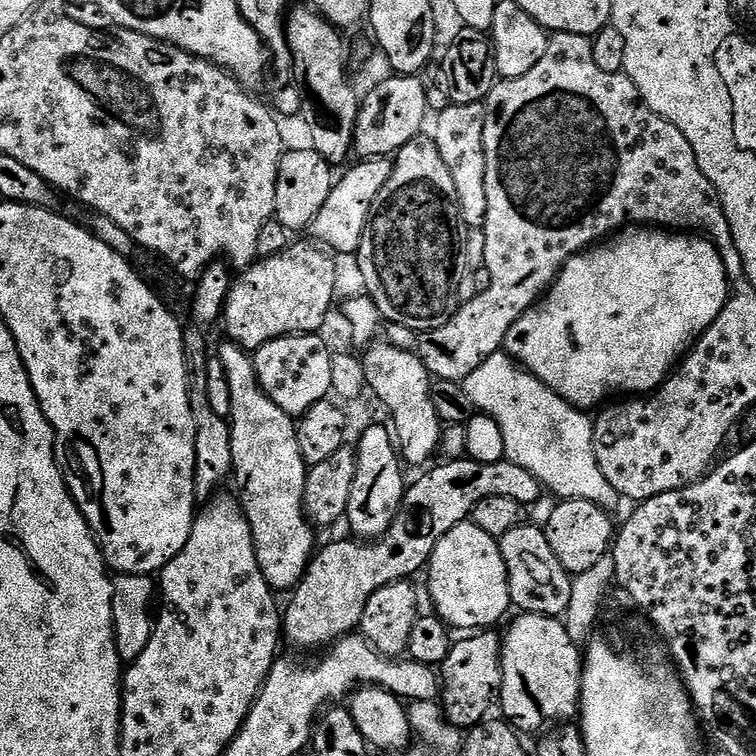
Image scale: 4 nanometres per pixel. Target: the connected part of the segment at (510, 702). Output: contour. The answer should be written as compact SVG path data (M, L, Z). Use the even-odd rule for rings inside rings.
M520 612L517 620L505 631L502 636L500 645L500 665L502 666L502 686L500 687L500 698L498 708L501 708L503 719L507 720L517 732L527 734L527 732L543 733L545 730L551 729L553 726L563 725L565 722L577 715L580 711L580 683L582 682L582 674L584 673L584 658L582 655L581 645L570 642L570 634L566 634L563 623L557 617L543 616L542 614L534 614L533 612Z

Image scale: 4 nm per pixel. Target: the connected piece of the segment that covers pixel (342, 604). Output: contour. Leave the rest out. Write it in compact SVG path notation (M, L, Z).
M465 458L462 460L444 460L440 462L437 468L429 467L428 473L425 476L420 476L416 481L409 483L407 485L404 500L400 504L400 515L397 516L396 520L390 526L390 530L386 530L386 534L375 537L371 542L361 542L356 538L347 538L348 540L336 540L333 544L328 544L324 549L321 547L319 551L315 553L312 557L312 561L308 563L308 569L305 570L303 578L300 579L299 584L295 588L291 589L290 596L292 596L292 601L289 602L288 608L283 609L282 612L282 636L285 641L288 640L296 648L301 648L304 652L312 652L315 648L320 648L319 650L327 649L329 646L336 643L337 640L341 640L343 636L351 636L353 633L359 629L360 623L362 622L362 610L366 610L366 602L370 602L370 594L374 594L374 590L382 590L382 586L387 584L393 584L399 580L411 581L413 579L412 575L415 572L423 573L428 567L428 559L434 554L434 550L438 546L438 542L442 542L442 538L446 534L450 534L450 530L454 530L454 526L465 523L471 517L474 506L478 506L478 502L482 502L482 498L514 498L514 502L525 506L531 506L531 504L536 504L540 500L540 495L546 492L543 484L538 482L538 478L534 478L534 474L530 474L530 470L522 470L522 466L518 466L514 462L510 462L507 458L490 462L478 462Z

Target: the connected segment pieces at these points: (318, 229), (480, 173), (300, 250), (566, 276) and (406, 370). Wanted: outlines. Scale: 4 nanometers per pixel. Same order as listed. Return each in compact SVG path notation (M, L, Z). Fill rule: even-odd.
M388 158L361 159L341 180L339 177L330 190L330 198L326 198L326 206L322 206L322 210L318 210L318 218L314 218L311 239L336 254L359 253L372 203L374 198L378 198L382 186L386 186L392 165L393 161Z
M481 103L448 104L436 120L432 139L442 160L454 178L457 204L465 227L481 229L486 218L485 152L482 134L485 130L484 107Z
M289 243L286 250L273 256L257 259L251 266L243 269L233 279L232 288L224 303L222 329L229 341L245 350L255 350L274 342L283 336L306 336L319 333L325 327L327 314L333 311L335 294L335 259L331 251L325 250L319 243Z
M629 226L615 233L611 238L597 243L576 256L571 256L556 275L551 288L533 304L530 310L522 314L522 318L518 318L518 322L514 322L514 326L510 326L504 339L503 351L511 356L521 368L525 368L532 376L537 376L547 388L554 390L554 394L558 394L575 408L592 410L595 404L603 405L605 401L612 398L607 398L607 396L612 396L615 392L647 394L656 391L668 379L685 353L700 339L700 335L712 325L714 318L722 314L724 303L728 301L729 295L730 285L726 266L720 256L720 251L711 240L699 234L677 234L675 231L661 230L655 226Z
M373 343L364 353L369 352L362 356L367 387L392 415L391 427L403 463L427 465L427 460L437 455L442 431L438 410L434 410L432 401L433 381L415 351L408 349L407 352L396 344L378 343Z

